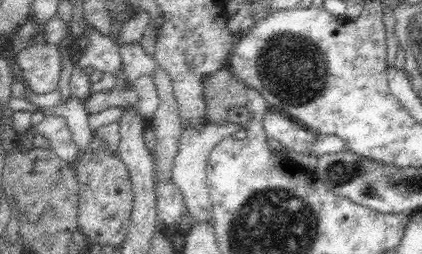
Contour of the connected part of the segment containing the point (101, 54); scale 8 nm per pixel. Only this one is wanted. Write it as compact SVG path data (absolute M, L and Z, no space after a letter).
M88 23L84 32L87 33L87 45L77 61L81 69L85 71L98 69L103 74L115 75L123 68L118 47L111 37L100 33Z

